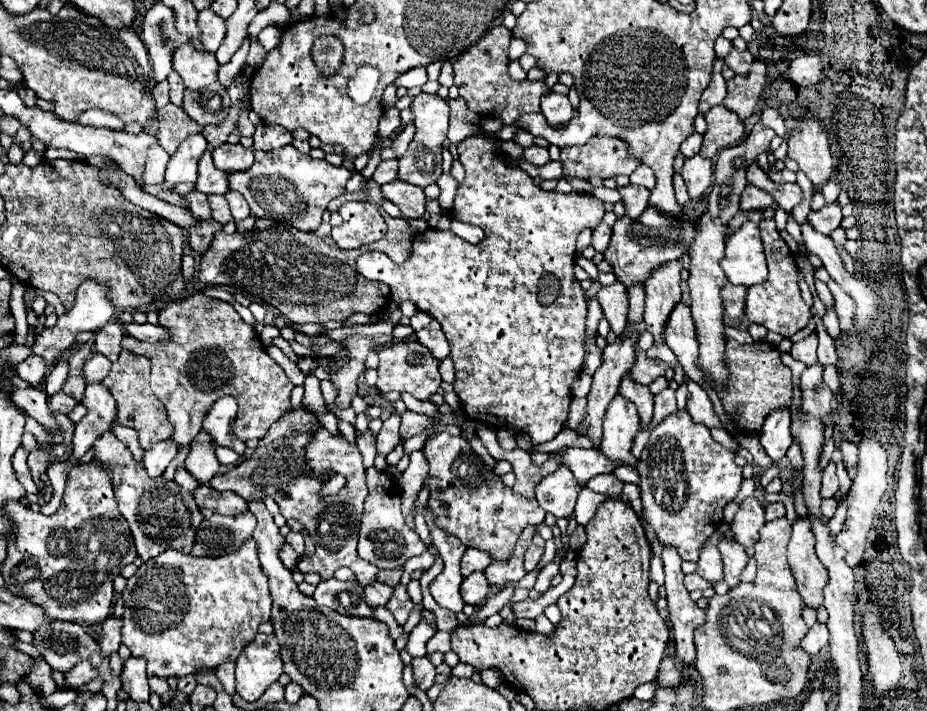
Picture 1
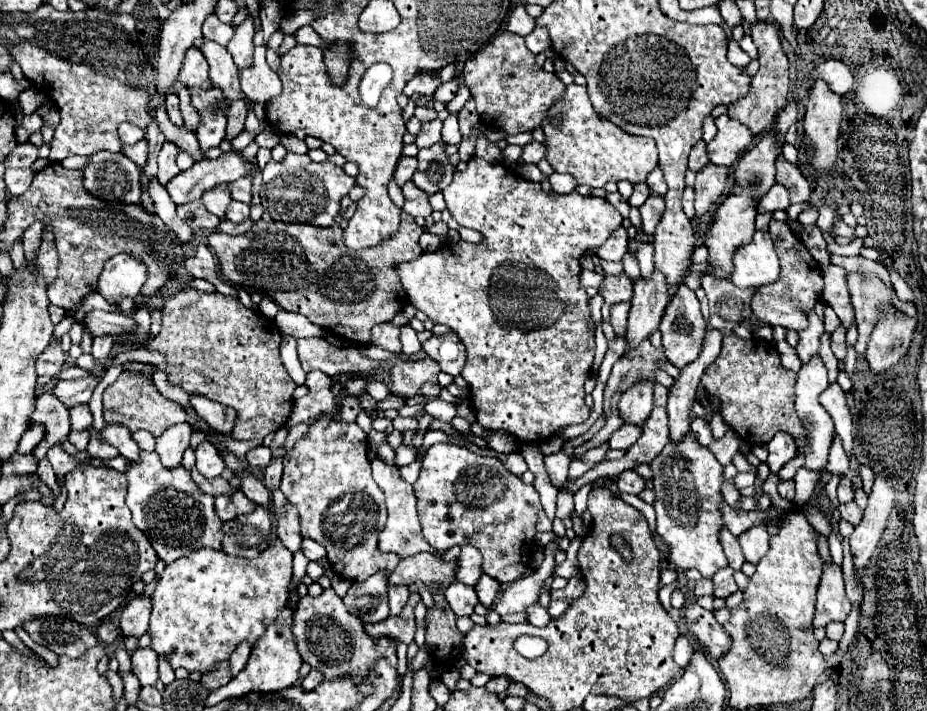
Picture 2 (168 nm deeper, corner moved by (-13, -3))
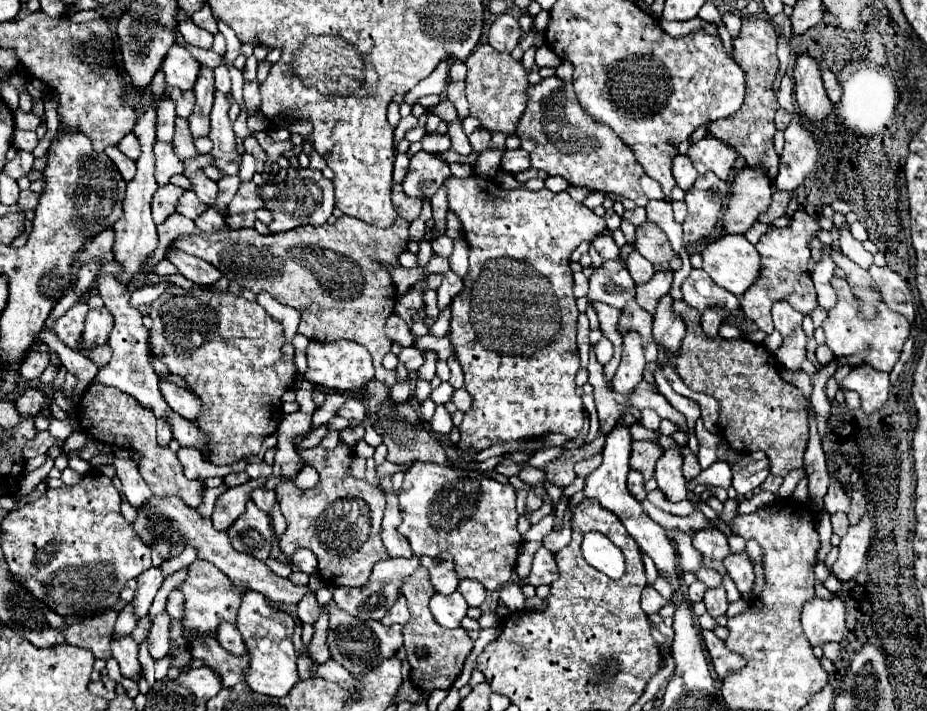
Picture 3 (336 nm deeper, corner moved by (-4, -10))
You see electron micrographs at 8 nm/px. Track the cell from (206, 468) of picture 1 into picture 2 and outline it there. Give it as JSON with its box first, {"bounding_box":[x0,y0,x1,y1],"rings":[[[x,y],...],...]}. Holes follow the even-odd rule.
{"bounding_box":[195,441,223,479],"rings":[[[201,441],[195,449],[195,457],[197,457],[197,471],[207,477],[207,479],[213,479],[213,477],[219,477],[223,473],[223,461],[219,459],[219,453],[215,451],[215,447],[211,447],[211,443],[207,441]]]}

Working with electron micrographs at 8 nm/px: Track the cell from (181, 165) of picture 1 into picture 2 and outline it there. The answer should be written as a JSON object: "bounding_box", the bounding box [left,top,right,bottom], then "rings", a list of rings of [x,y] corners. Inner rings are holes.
{"bounding_box":[197,111,227,151],"rings":[[[199,111],[201,123],[197,129],[197,139],[199,145],[203,147],[203,151],[207,151],[209,147],[219,147],[219,143],[225,137],[225,127],[227,127],[227,117],[223,115],[223,111]]]}

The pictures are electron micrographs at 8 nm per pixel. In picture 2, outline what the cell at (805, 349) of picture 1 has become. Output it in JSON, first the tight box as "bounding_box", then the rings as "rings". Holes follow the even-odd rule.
{"bounding_box":[797,311,825,363],"rings":[[[807,311],[807,329],[799,331],[799,343],[797,343],[797,353],[799,353],[799,359],[803,363],[807,363],[811,359],[811,355],[815,355],[819,351],[819,337],[821,333],[825,331],[823,329],[823,321],[815,315],[815,311]]]}

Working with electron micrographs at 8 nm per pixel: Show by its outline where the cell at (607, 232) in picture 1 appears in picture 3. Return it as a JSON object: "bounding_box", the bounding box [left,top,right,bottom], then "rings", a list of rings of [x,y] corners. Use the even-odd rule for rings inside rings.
{"bounding_box":[592,236,620,260],"rings":[[[598,236],[598,238],[592,240],[592,246],[602,256],[602,260],[618,260],[620,248],[616,246],[616,242],[614,242],[612,236]]]}

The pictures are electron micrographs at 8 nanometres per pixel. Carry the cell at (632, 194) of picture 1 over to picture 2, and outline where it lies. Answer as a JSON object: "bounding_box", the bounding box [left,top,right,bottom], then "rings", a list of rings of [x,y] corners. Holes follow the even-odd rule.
{"bounding_box":[641,197,665,235],"rings":[[[649,197],[641,207],[641,217],[643,217],[643,233],[653,235],[657,223],[661,221],[661,215],[665,211],[665,201],[661,197]]]}

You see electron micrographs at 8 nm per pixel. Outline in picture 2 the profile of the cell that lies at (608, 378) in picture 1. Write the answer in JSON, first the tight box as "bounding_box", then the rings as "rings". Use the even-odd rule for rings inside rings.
{"bounding_box":[627,271,669,347],"rings":[[[661,271],[651,273],[649,279],[635,279],[635,295],[631,299],[629,323],[627,323],[627,347],[639,345],[645,337],[649,337],[659,327],[659,319],[669,303],[667,279],[663,279]]]}

